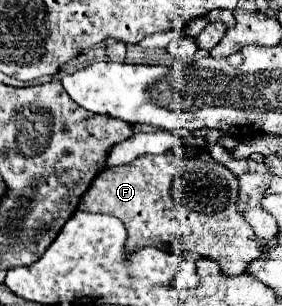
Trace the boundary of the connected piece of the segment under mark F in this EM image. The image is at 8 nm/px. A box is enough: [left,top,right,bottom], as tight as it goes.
[79,148,263,276]

